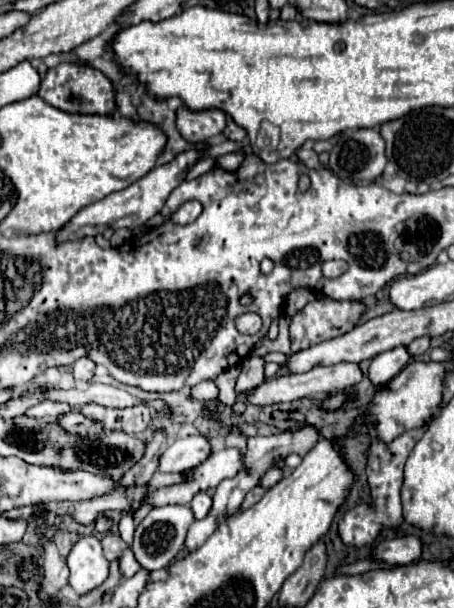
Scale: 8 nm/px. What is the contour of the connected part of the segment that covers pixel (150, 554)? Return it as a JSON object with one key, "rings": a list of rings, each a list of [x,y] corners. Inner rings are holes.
{"rings":[[[166,505],[166,507],[154,507],[146,519],[136,527],[134,541],[132,541],[132,551],[136,561],[152,571],[152,569],[166,569],[182,551],[184,551],[184,541],[188,527],[194,521],[194,513],[188,505]]]}

